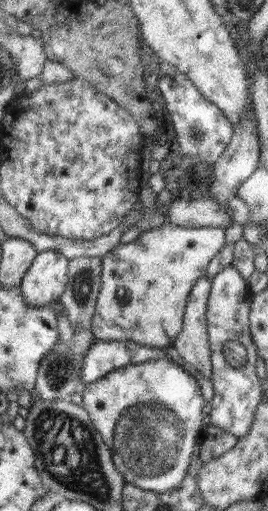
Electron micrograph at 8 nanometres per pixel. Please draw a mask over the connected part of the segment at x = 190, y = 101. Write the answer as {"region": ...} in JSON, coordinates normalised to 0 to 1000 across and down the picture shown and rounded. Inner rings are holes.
{"region":[[[597,117],[586,149],[593,149],[593,176],[646,237],[679,301],[735,305],[750,317],[799,321],[858,280],[873,247],[817,211],[743,182],[709,157],[642,125]]]}

